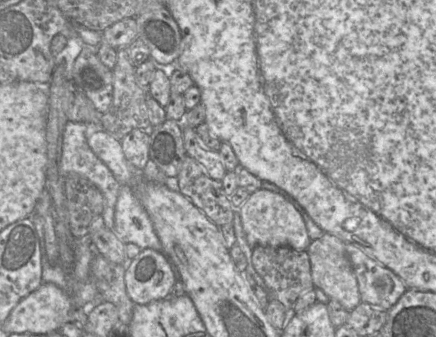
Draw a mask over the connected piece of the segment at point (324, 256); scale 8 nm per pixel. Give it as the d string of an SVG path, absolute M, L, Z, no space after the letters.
M324 233L318 239L312 240L306 251L310 259L314 287L322 290L330 300L338 301L344 309L351 312L360 304L361 298L358 282L345 247L346 243L338 237Z

